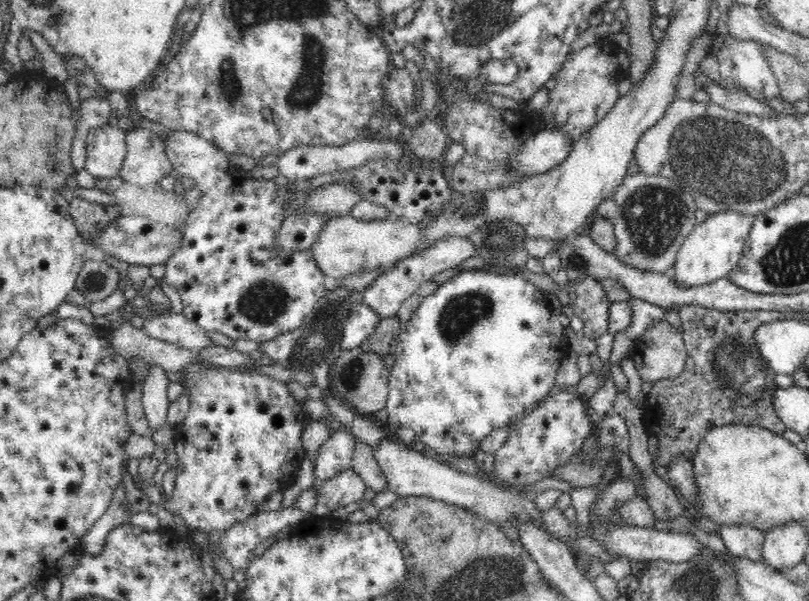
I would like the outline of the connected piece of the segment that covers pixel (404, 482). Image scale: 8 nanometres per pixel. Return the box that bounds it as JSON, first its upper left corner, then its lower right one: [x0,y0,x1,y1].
[373,435,576,544]

